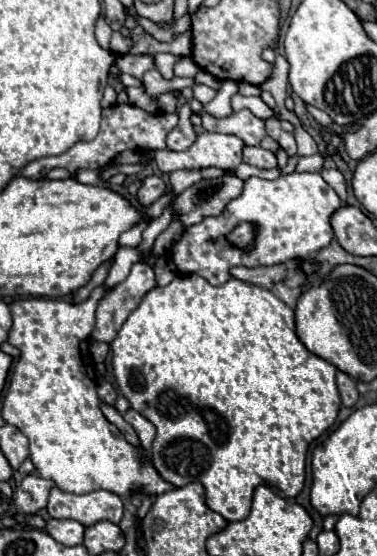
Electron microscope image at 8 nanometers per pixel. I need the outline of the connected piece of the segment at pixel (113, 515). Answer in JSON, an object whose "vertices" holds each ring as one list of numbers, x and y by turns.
{"vertices":[[53,487,47,503,47,513,53,519,73,519,85,527,99,521,119,523,123,517,123,501,119,495,103,489,85,495,73,495]]}

